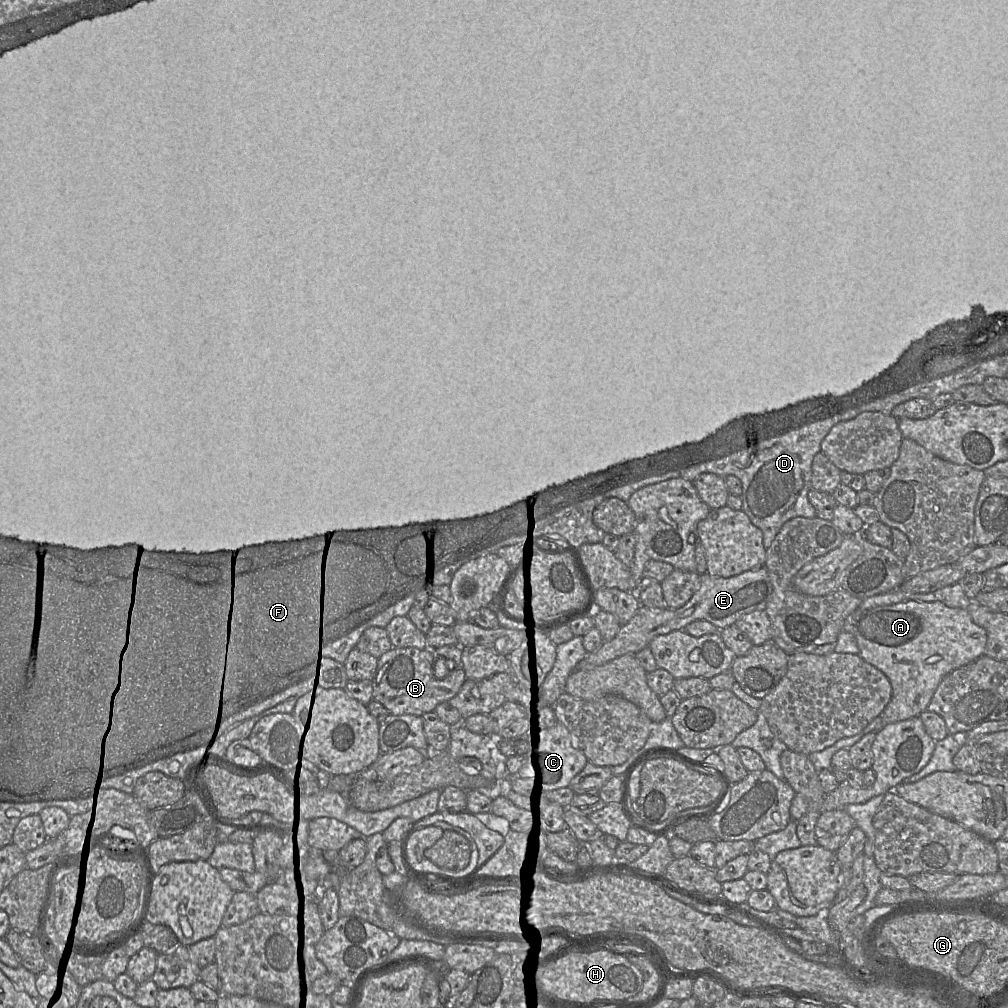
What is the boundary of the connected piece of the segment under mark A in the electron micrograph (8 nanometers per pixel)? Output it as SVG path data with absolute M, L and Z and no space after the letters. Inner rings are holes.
M909 600L871 609L858 607L845 620L843 631L854 635L859 655L882 671L892 686L892 696L882 712L884 725L919 715L928 709L940 682L953 670L967 665L985 654L986 631L975 624L966 609L953 608L940 601Z

